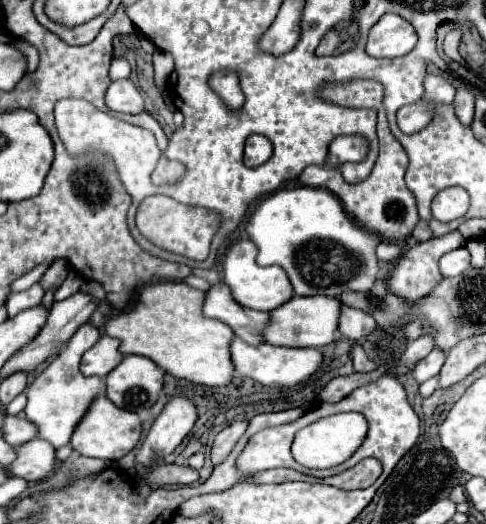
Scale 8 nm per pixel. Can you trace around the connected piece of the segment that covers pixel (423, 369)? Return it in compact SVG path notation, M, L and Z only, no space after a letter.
M434 348L426 358L422 358L422 360L416 364L416 368L414 368L414 372L412 372L414 378L416 378L416 382L422 384L424 380L436 376L436 374L440 372L440 368L444 366L444 362L446 362L446 352L442 352L440 348Z

